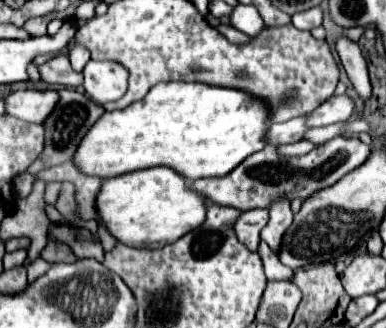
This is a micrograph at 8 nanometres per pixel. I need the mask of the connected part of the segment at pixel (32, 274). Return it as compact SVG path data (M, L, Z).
M39 257L37 260L33 260L33 262L27 260L25 266L27 266L27 280L29 283L32 283L44 275L51 267L51 264Z

